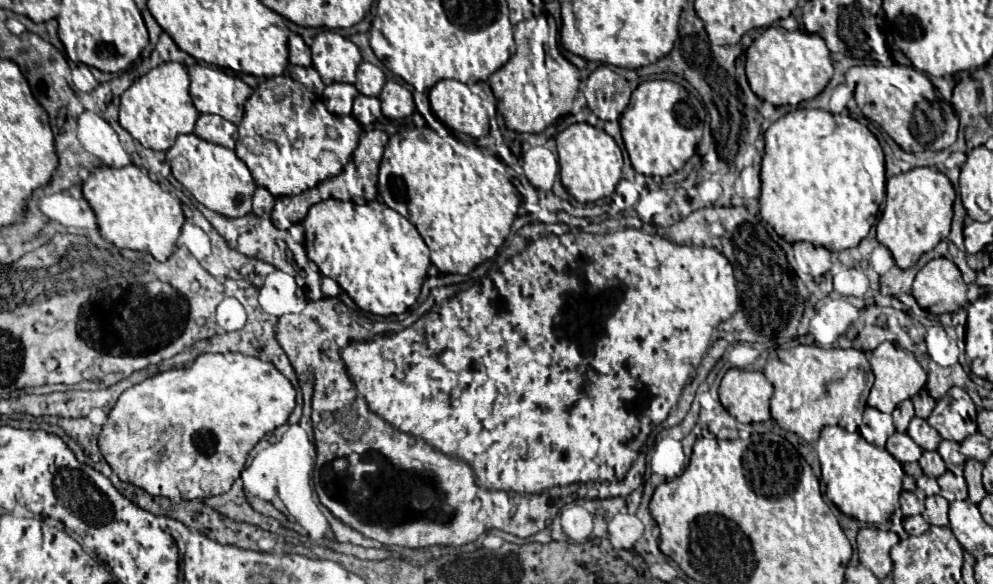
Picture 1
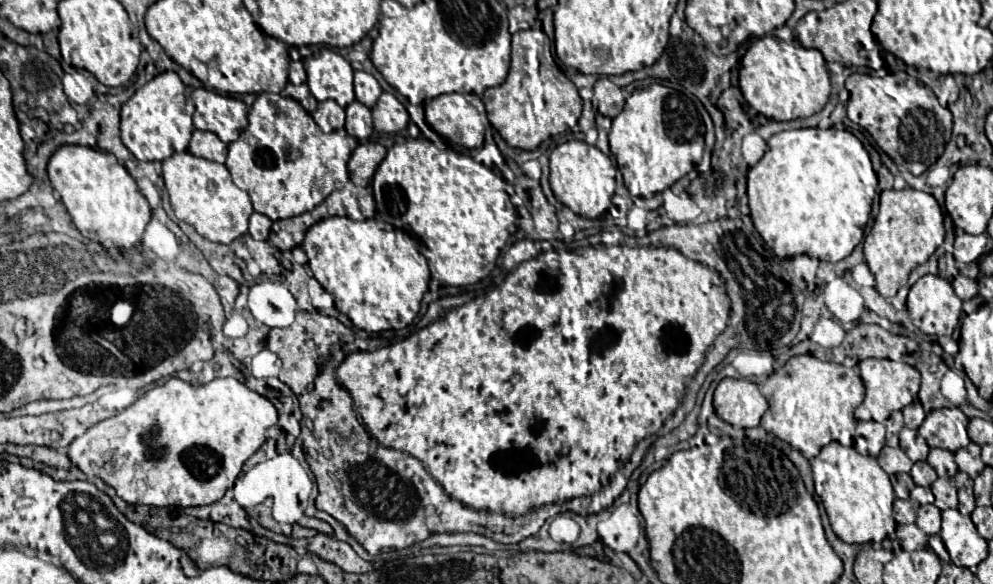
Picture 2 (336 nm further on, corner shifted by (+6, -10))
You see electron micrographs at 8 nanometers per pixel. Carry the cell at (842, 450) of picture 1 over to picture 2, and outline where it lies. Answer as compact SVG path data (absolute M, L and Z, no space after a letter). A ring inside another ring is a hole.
M830 442L810 460L814 472L815 493L820 496L832 530L848 544L874 544L895 533L893 516L894 490L888 474L878 466L876 458L858 454L854 446Z

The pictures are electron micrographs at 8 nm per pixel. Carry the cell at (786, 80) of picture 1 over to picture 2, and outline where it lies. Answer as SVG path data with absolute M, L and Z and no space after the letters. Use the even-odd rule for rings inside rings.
M774 36L758 38L740 64L740 90L746 102L770 120L796 120L820 112L830 96L828 64L818 50L788 44Z

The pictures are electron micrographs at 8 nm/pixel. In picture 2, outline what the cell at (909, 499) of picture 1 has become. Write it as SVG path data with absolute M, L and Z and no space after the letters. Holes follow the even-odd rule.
M896 500L893 504L894 519L900 524L912 524L916 520L916 512L912 510L910 500Z

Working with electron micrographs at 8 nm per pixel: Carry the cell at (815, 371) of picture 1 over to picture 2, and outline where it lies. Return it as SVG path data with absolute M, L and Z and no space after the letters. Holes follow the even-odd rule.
M802 354L790 358L780 370L770 374L760 390L770 404L760 426L800 450L804 458L810 460L818 456L818 452L830 442L852 446L856 428L854 410L864 400L864 384L854 368L822 362L812 354Z

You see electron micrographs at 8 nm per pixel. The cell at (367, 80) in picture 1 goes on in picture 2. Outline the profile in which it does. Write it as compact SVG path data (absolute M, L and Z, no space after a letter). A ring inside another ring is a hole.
M358 70L358 72L354 72L354 92L356 92L358 102L372 108L376 104L376 100L380 98L382 88L372 74L368 74L364 70Z

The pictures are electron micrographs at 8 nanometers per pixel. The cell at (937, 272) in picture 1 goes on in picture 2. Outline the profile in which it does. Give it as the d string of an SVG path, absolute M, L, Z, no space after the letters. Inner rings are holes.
M926 274L908 292L908 312L920 332L950 336L960 322L962 300L954 294L950 282Z

